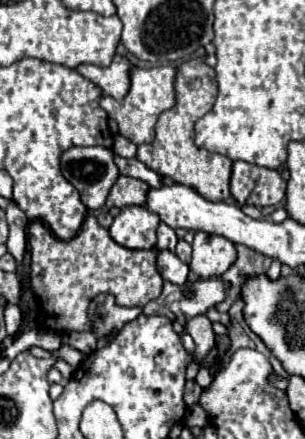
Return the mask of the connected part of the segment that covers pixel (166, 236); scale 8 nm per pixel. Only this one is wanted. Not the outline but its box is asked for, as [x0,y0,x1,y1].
[157,222,177,252]

